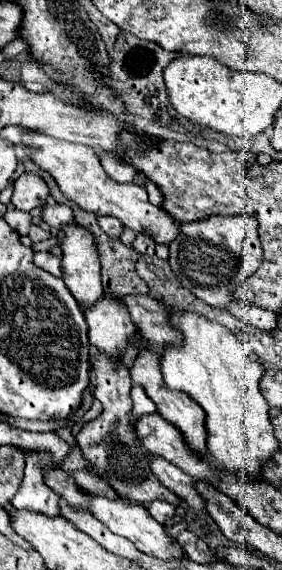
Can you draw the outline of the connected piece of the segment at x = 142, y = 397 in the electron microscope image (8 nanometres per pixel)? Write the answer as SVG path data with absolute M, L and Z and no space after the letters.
M134 385L130 391L130 399L132 399L132 411L130 411L132 419L138 419L142 413L156 413L156 405L148 399L142 387Z

